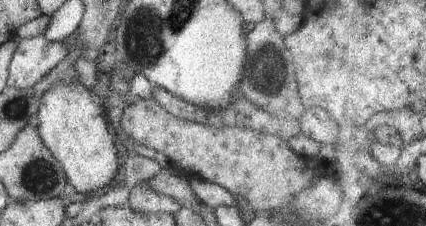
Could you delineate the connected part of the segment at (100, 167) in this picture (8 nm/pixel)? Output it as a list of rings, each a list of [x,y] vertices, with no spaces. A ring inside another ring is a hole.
[[[75,80],[66,85],[60,81],[50,87],[41,98],[41,105],[35,119],[42,142],[61,163],[67,182],[80,193],[90,196],[107,190],[118,171],[118,153],[111,132],[111,125],[105,116],[103,103],[99,98]]]

